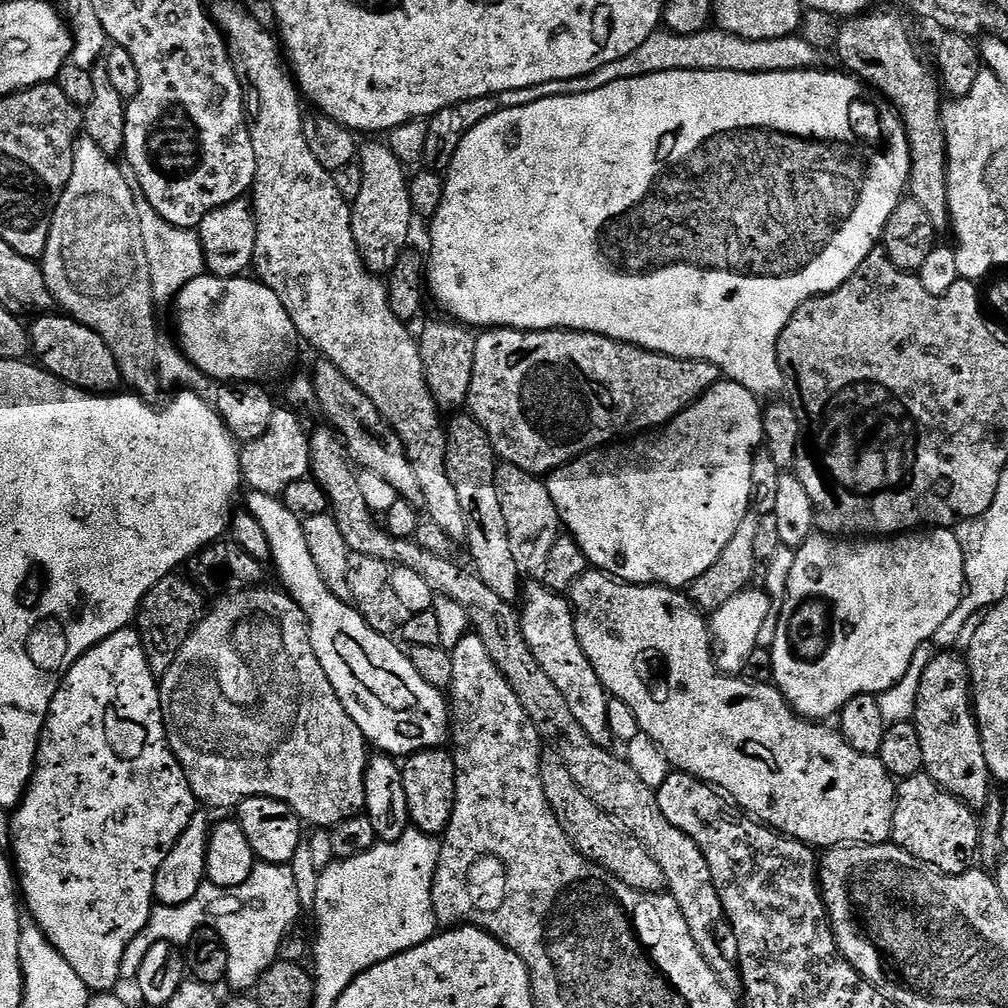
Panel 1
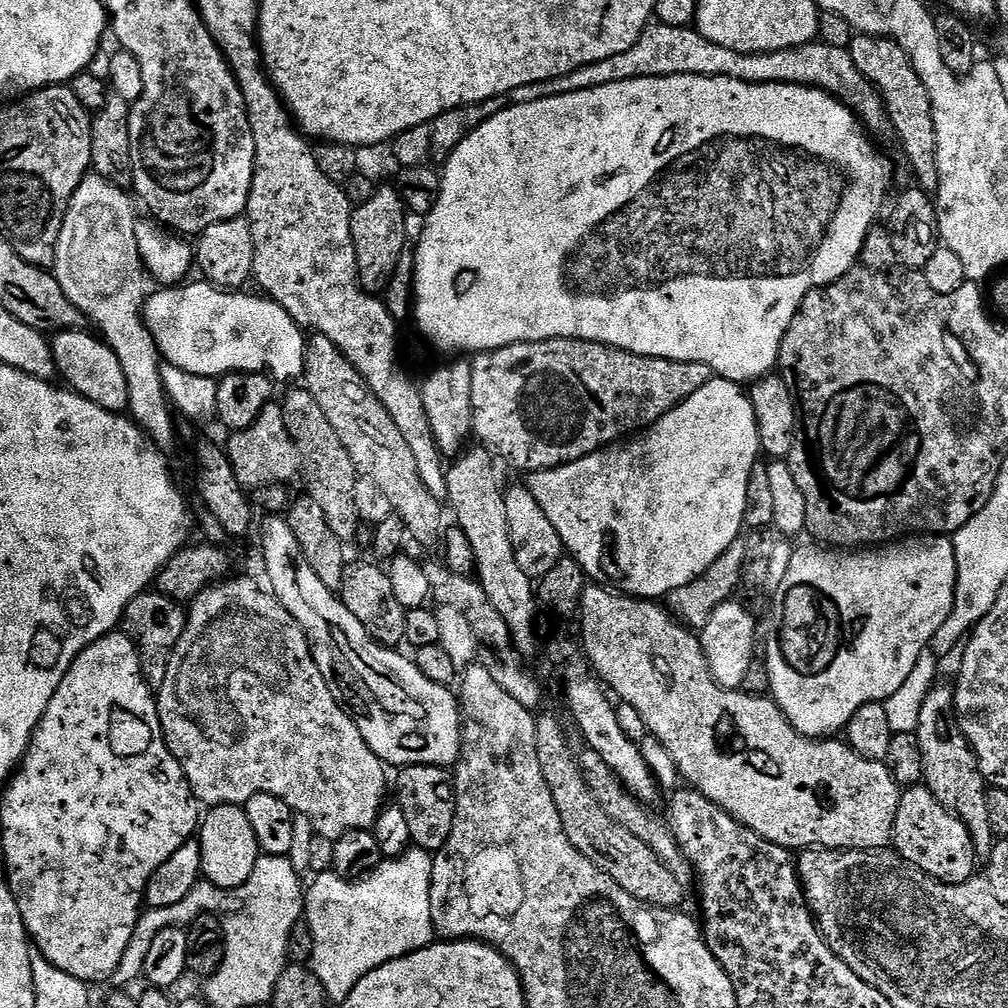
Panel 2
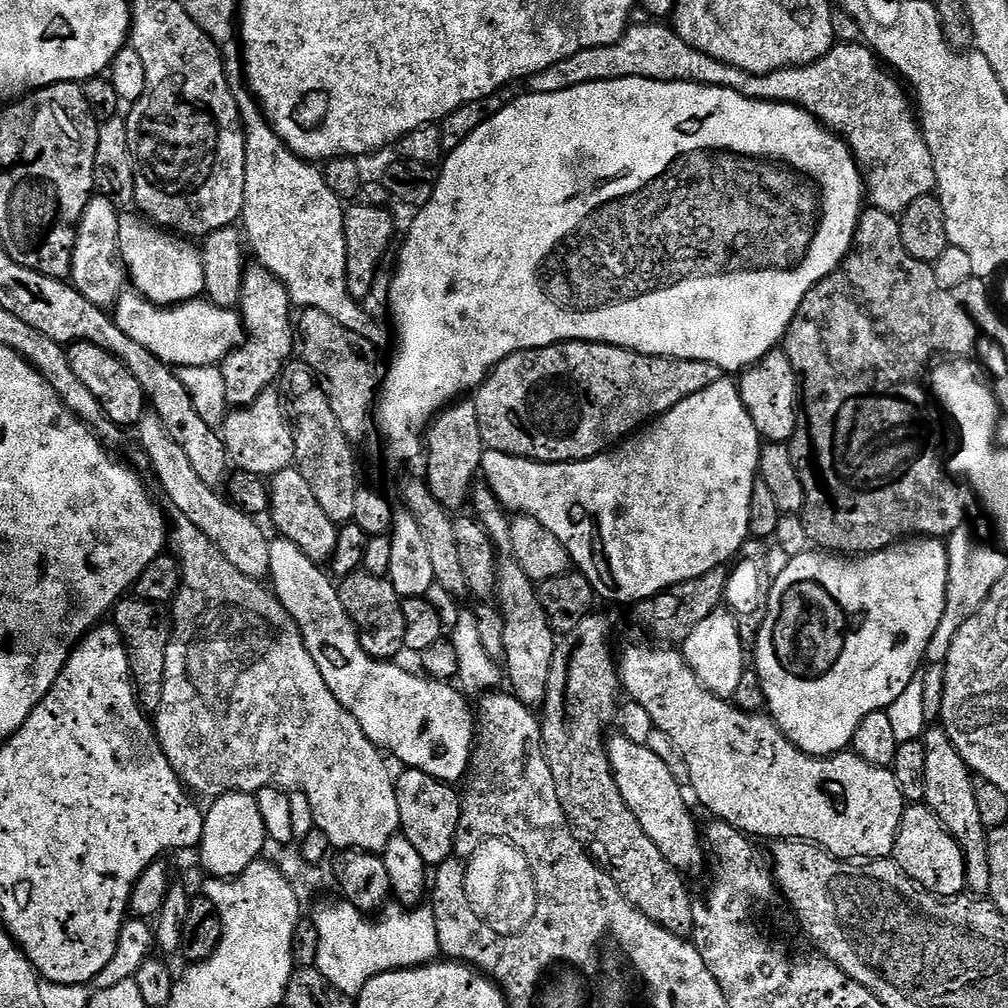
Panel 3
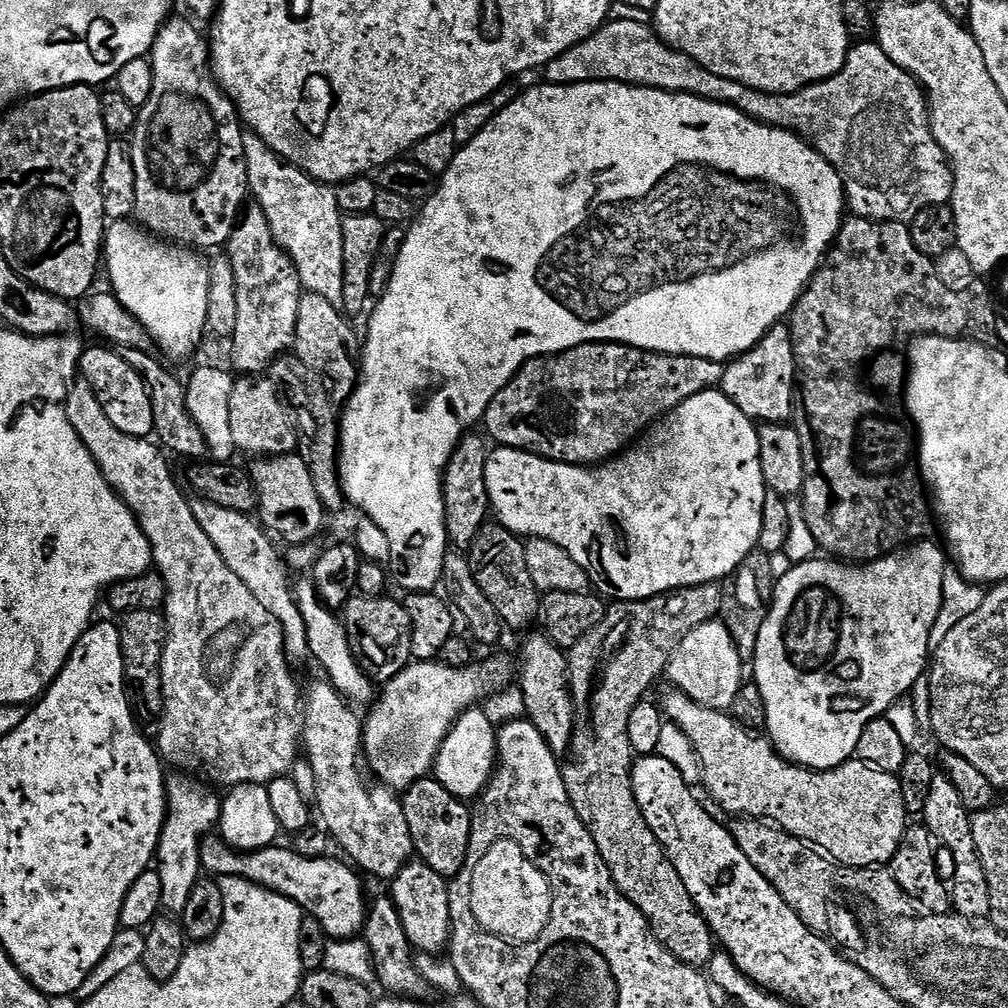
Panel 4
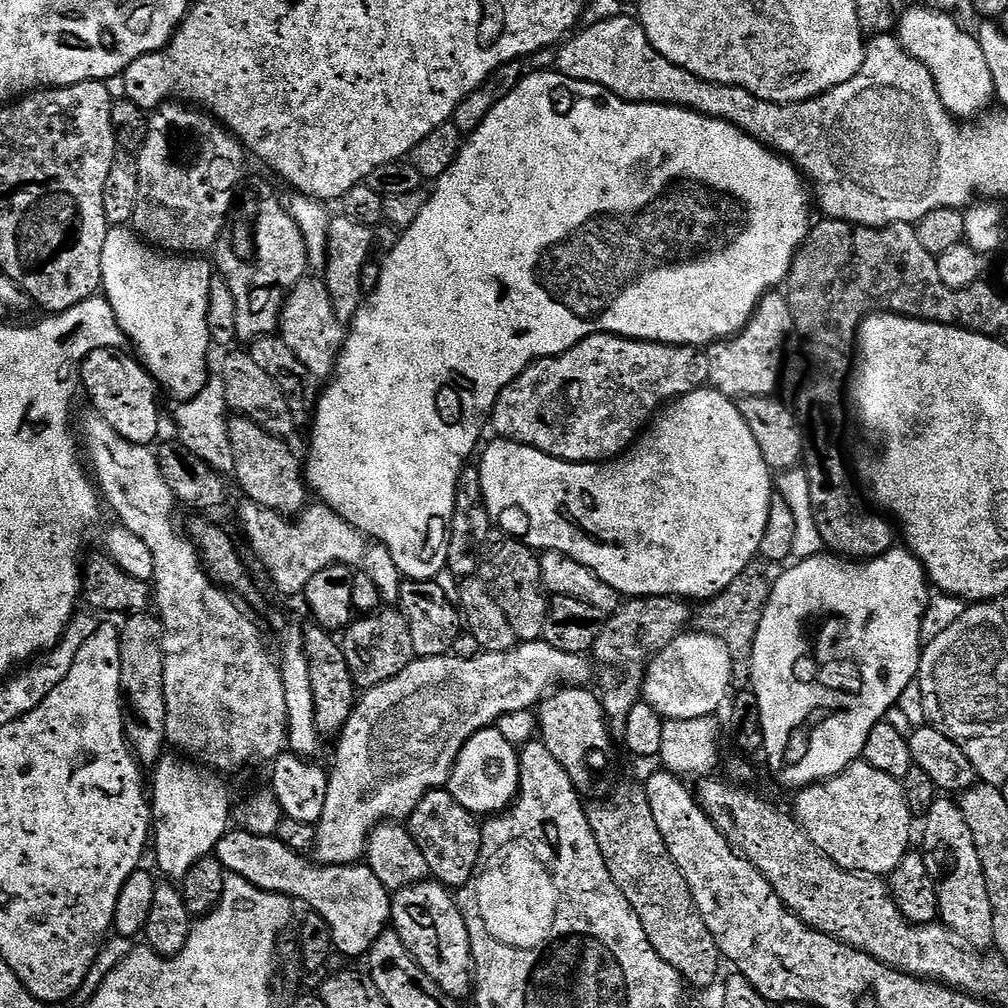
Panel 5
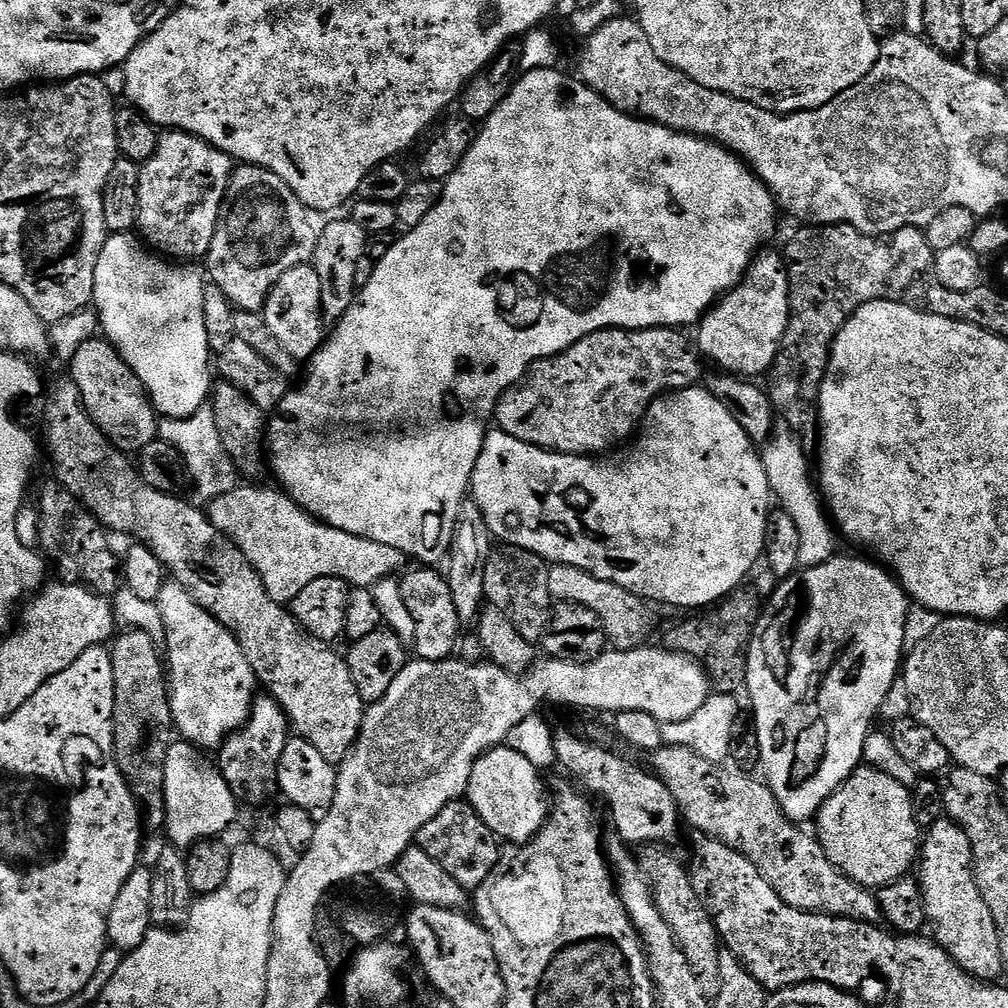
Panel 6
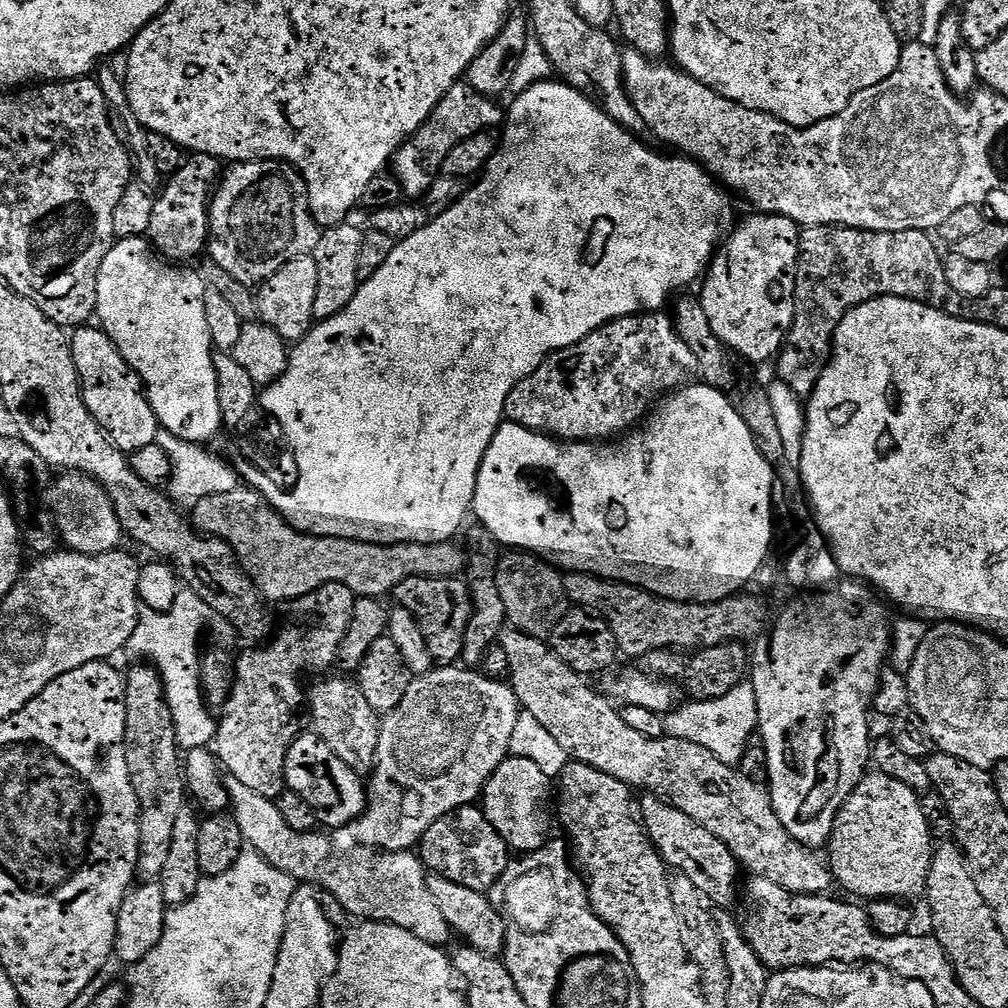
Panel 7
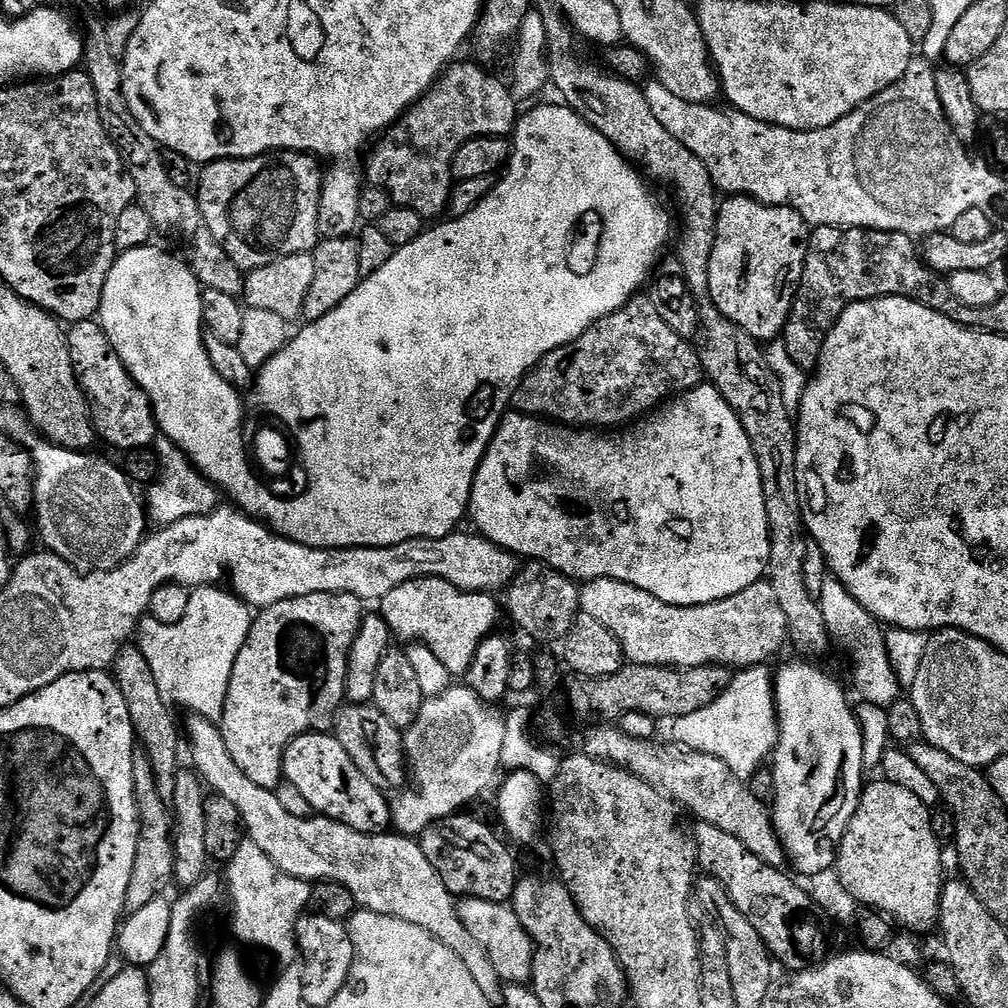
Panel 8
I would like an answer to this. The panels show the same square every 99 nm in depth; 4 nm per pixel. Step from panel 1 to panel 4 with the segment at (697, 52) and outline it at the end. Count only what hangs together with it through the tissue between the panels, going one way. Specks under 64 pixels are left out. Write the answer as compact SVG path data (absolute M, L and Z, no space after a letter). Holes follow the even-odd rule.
M632 18L636 20L616 20L609 19L607 24L602 25L597 32L590 34L590 38L586 38L582 42L578 42L578 46L570 46L570 50L566 50L566 54L558 54L558 58L554 58L549 64L544 65L542 69L543 79L549 84L585 84L588 80L613 80L619 84L637 84L643 88L657 88L658 90L666 90L667 92L685 92L691 96L698 98L706 98L707 100L717 100L720 104L729 104L734 106L742 114L752 116L755 120L759 120L761 124L771 124L774 128L787 128L789 132L796 133L797 136L803 138L808 144L811 144L816 151L822 154L822 158L826 158L826 162L830 164L840 176L841 182L844 184L844 198L846 208L851 215L861 216L867 220L878 220L887 222L890 220L907 221L917 212L922 211L926 207L932 205L947 205L952 199L952 167L948 165L948 160L944 157L942 146L938 146L938 142L932 133L930 126L930 118L928 117L928 98L918 81L915 80L906 70L902 70L902 66L894 63L889 56L880 49L879 44L875 42L856 42L849 47L848 57L840 70L830 78L819 80L816 84L808 84L805 88L799 88L797 92L763 92L762 90L754 90L750 86L746 86L742 82L734 82L730 78L722 78L718 74L710 74L710 70L706 70L706 66L698 66L698 62L694 62L694 58L690 58L686 54L682 54L678 50L674 50L659 34L655 27L643 24L643 19Z

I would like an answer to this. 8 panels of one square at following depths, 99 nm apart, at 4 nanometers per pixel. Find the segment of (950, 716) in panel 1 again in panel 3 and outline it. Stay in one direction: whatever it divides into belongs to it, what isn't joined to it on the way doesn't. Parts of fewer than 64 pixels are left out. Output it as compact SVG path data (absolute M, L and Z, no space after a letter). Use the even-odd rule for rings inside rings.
M932 726L925 731L923 737L926 746L926 794L924 803L950 830L950 834L962 846L962 854L966 858L967 891L977 897L988 896L990 890L990 846L988 845L989 828L982 822L978 814L978 798L976 797L976 780L968 763L958 754L954 742L945 734L943 727Z

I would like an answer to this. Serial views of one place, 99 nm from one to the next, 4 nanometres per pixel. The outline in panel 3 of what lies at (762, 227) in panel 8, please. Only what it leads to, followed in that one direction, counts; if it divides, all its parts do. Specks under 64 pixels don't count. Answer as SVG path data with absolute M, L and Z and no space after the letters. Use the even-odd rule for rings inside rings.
M773 350L757 364L744 369L739 373L738 387L742 406L746 406L746 414L750 414L750 422L754 422L761 441L788 444L796 433L796 424L800 420L801 389L787 352Z

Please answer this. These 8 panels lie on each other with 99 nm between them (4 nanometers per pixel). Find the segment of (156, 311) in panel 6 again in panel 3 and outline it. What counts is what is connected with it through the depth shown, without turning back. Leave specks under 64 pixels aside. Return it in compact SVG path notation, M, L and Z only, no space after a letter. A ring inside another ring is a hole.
M121 215L119 226L120 257L130 277L130 284L152 304L175 306L204 296L204 263L195 243L169 234L165 229L139 215Z

